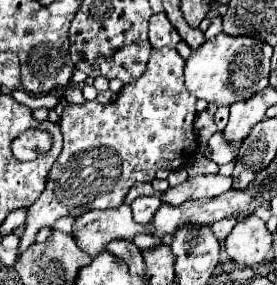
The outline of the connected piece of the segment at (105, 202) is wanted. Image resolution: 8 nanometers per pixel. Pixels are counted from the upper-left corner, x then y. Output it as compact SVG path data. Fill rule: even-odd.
M168 47L152 49L144 75L124 85L112 103L100 105L98 101L86 101L84 105L64 105L64 113L60 121L64 147L54 167L50 169L46 189L42 191L40 199L36 199L36 203L28 209L26 231L20 239L20 253L34 243L34 237L42 227L50 227L60 217L66 215L78 217L84 211L118 207L124 203L134 183L152 181L158 169L172 171L192 163L194 155L198 153L198 141L194 133L196 97L192 97L184 87L184 65L186 61L180 57L176 49L168 49Z

